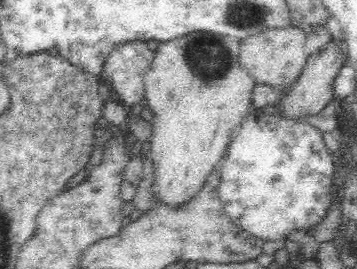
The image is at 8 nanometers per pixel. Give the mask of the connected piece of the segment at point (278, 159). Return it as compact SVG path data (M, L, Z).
M252 107L245 115L239 129L233 132L220 161L219 195L223 211L231 222L248 234L266 241L273 241L289 235L293 229L311 227L321 223L327 209L333 205L333 159L323 140L323 133L305 120L263 114L263 109Z

